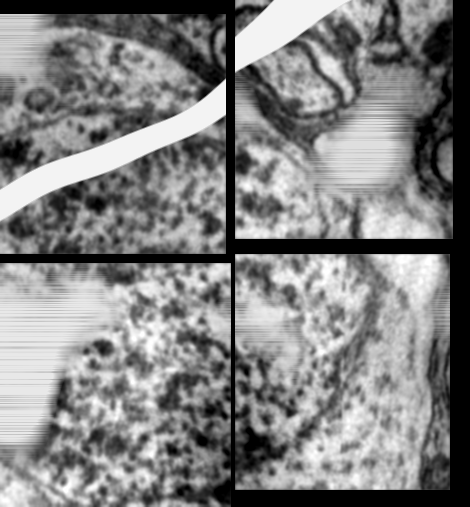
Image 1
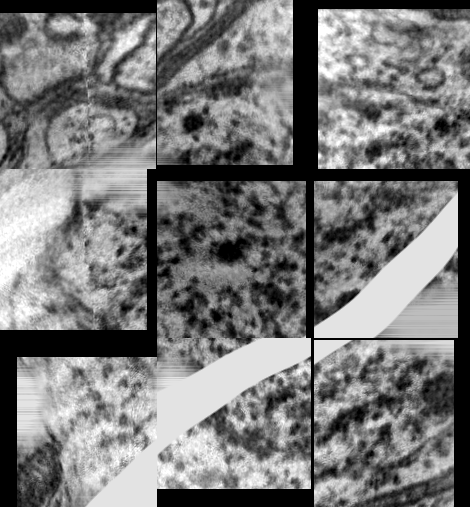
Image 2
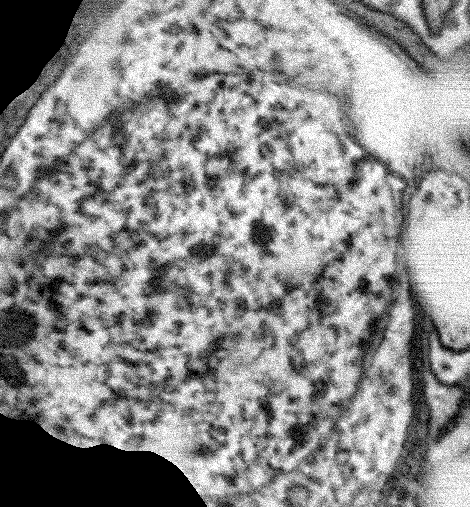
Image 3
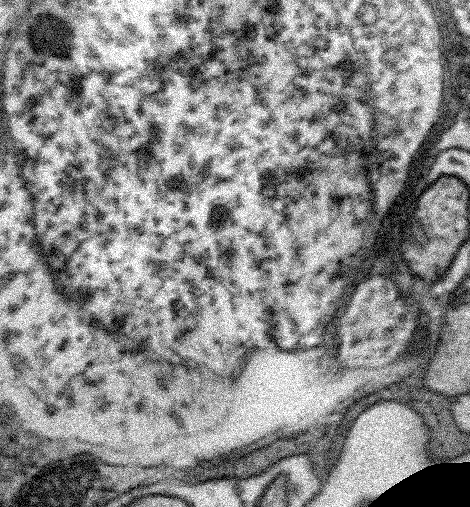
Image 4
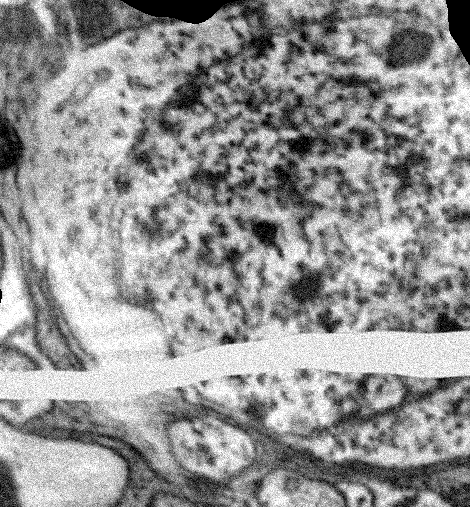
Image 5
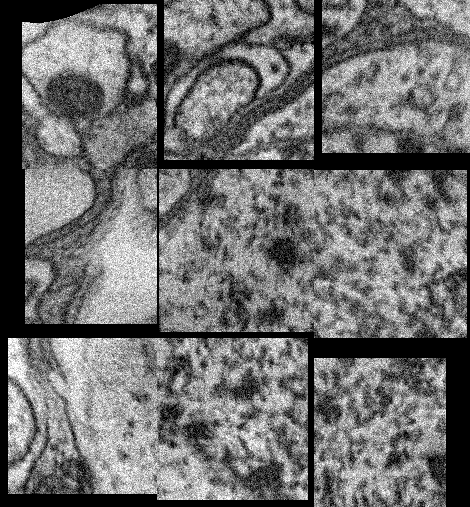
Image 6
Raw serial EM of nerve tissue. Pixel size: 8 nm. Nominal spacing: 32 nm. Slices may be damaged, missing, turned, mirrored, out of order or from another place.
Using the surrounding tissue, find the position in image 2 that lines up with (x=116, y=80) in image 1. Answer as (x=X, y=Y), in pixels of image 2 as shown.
(x=342, y=51)

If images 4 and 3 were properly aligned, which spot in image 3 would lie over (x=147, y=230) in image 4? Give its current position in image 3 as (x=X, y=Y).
(x=197, y=188)

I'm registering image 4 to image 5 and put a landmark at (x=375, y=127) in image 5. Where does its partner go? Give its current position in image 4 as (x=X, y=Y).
(x=138, y=84)

